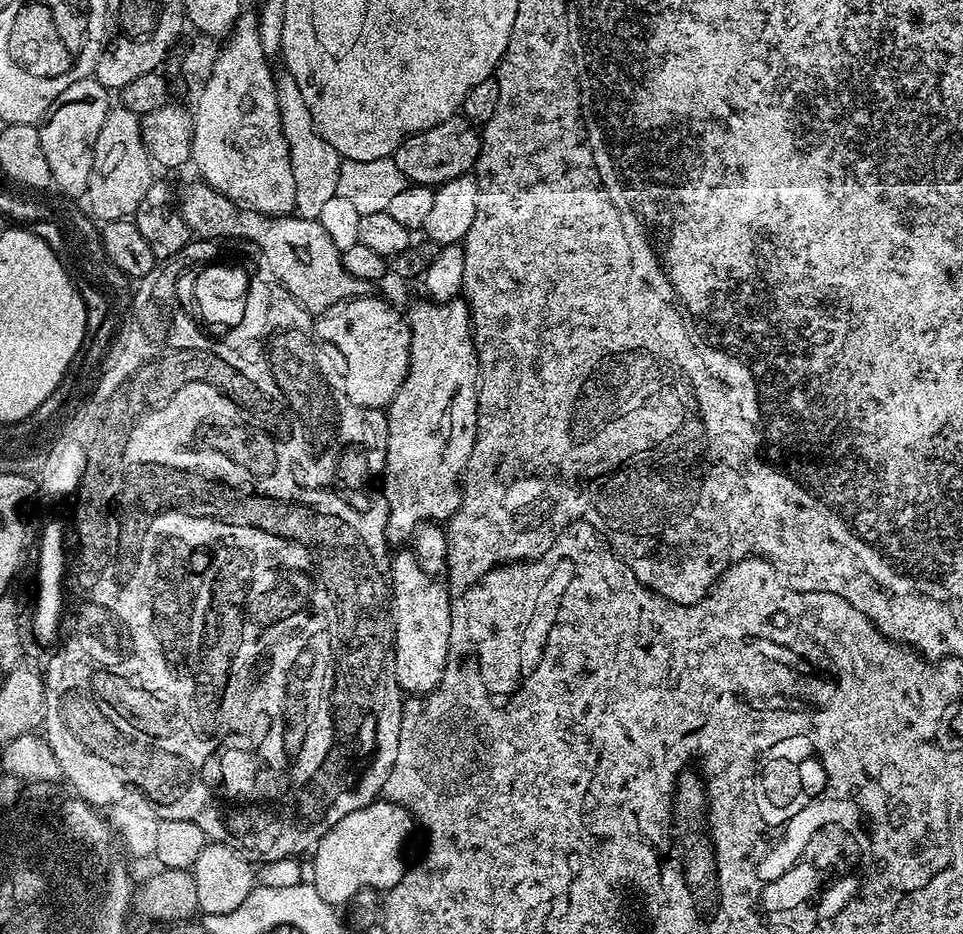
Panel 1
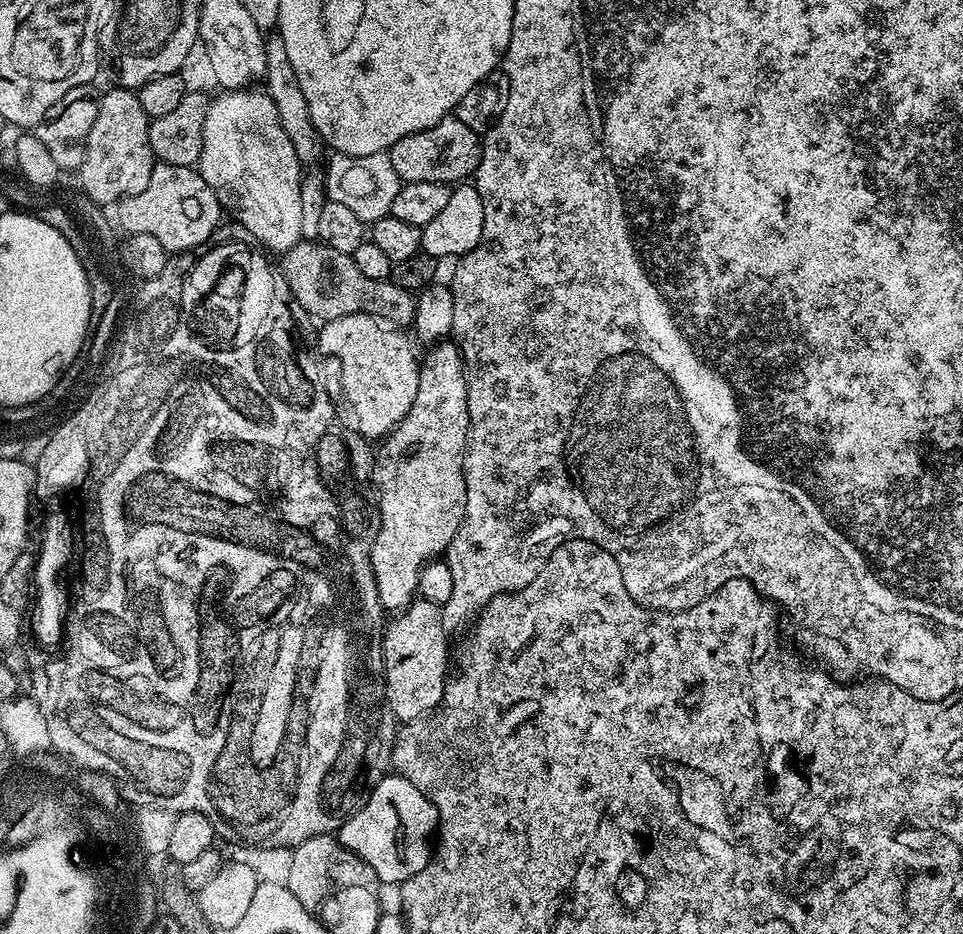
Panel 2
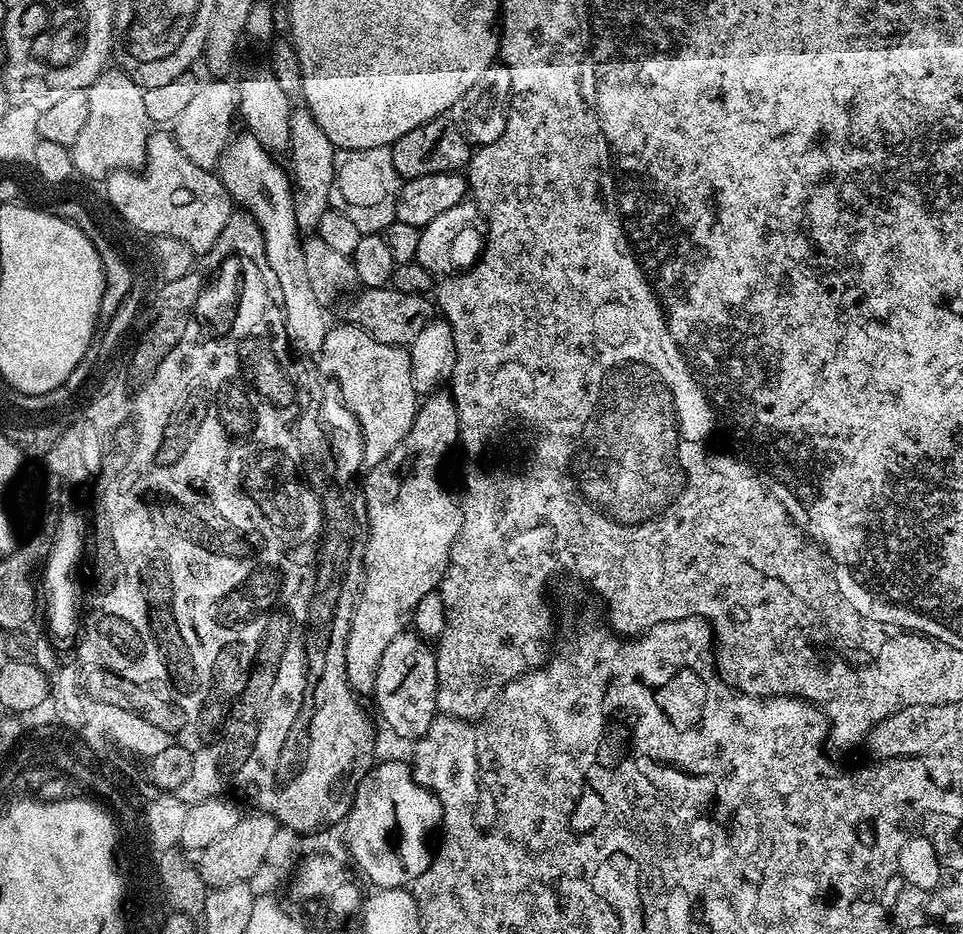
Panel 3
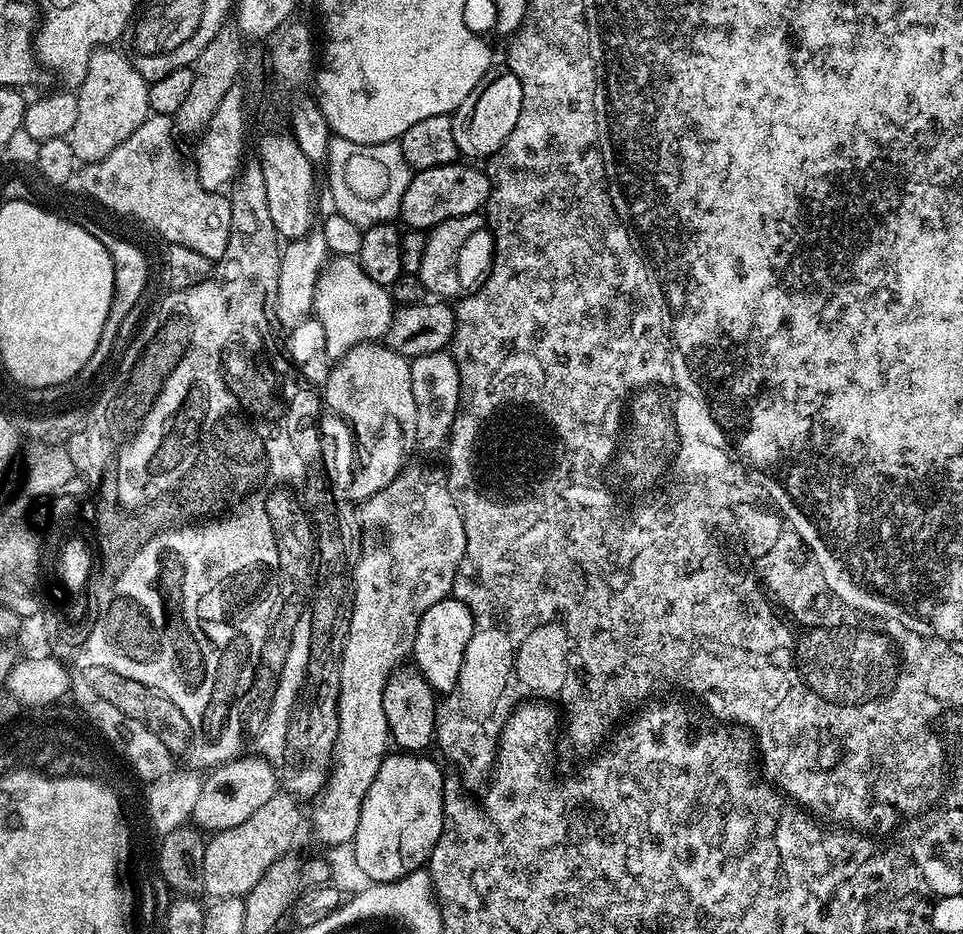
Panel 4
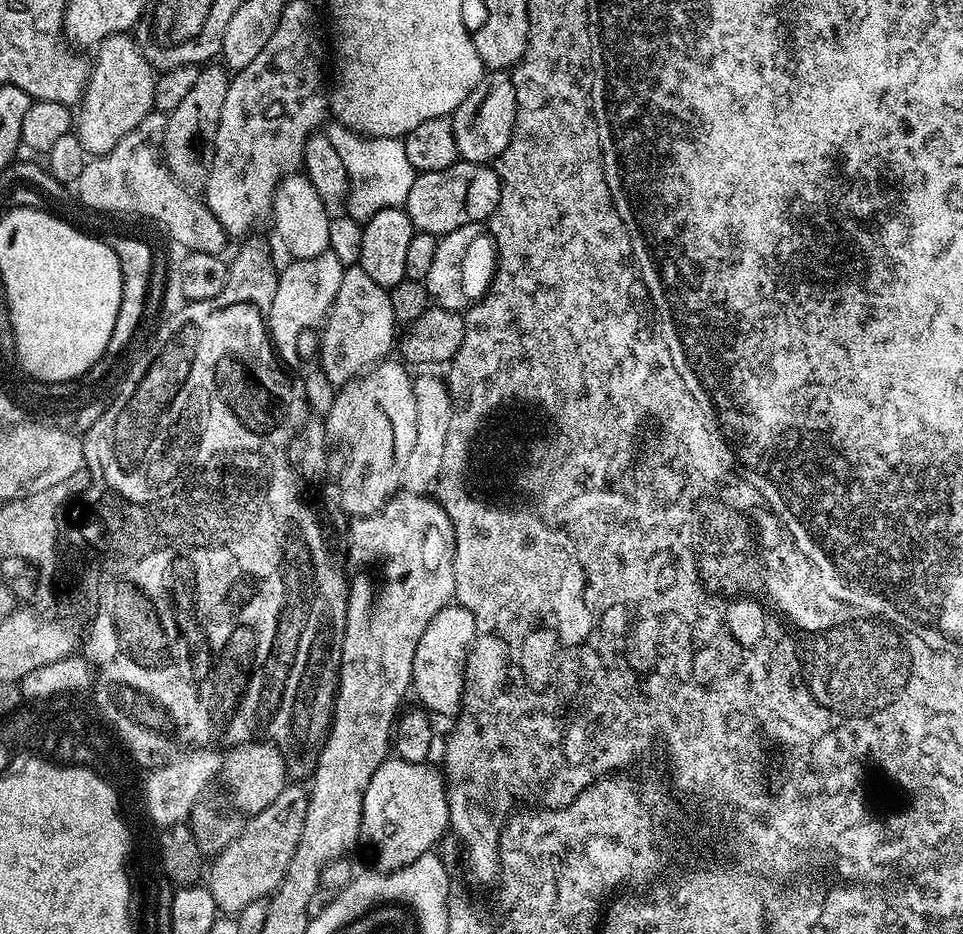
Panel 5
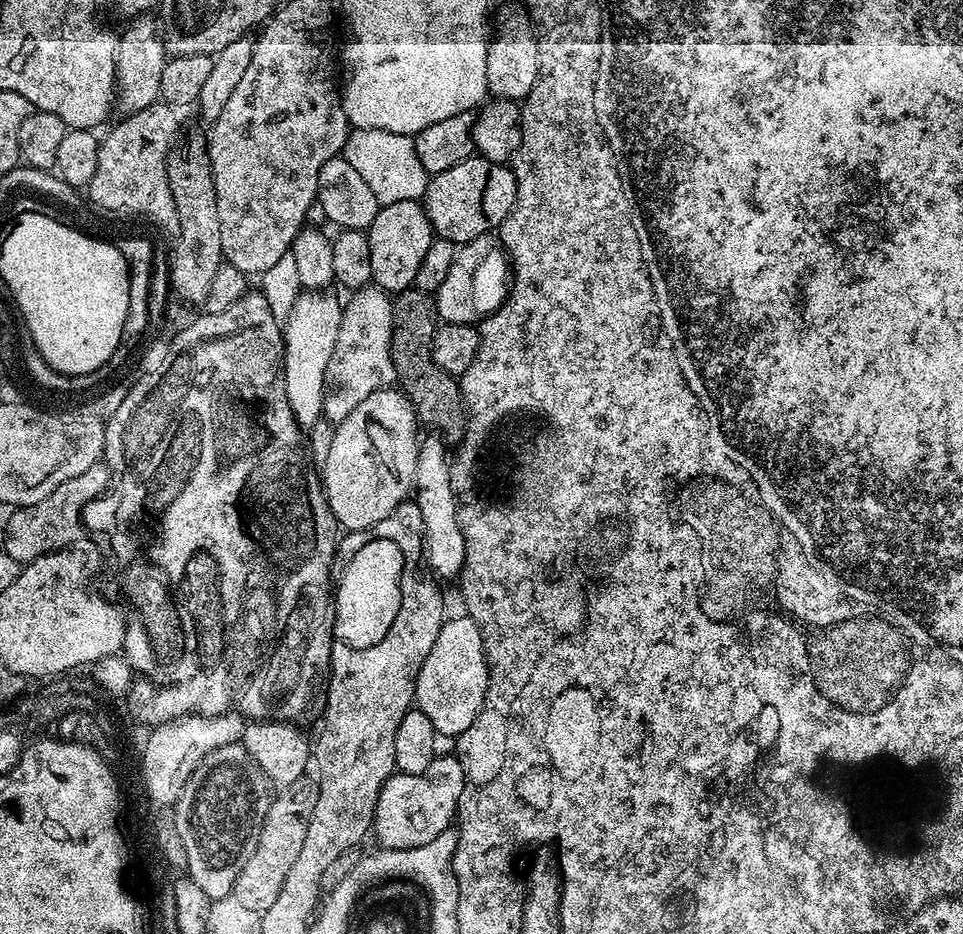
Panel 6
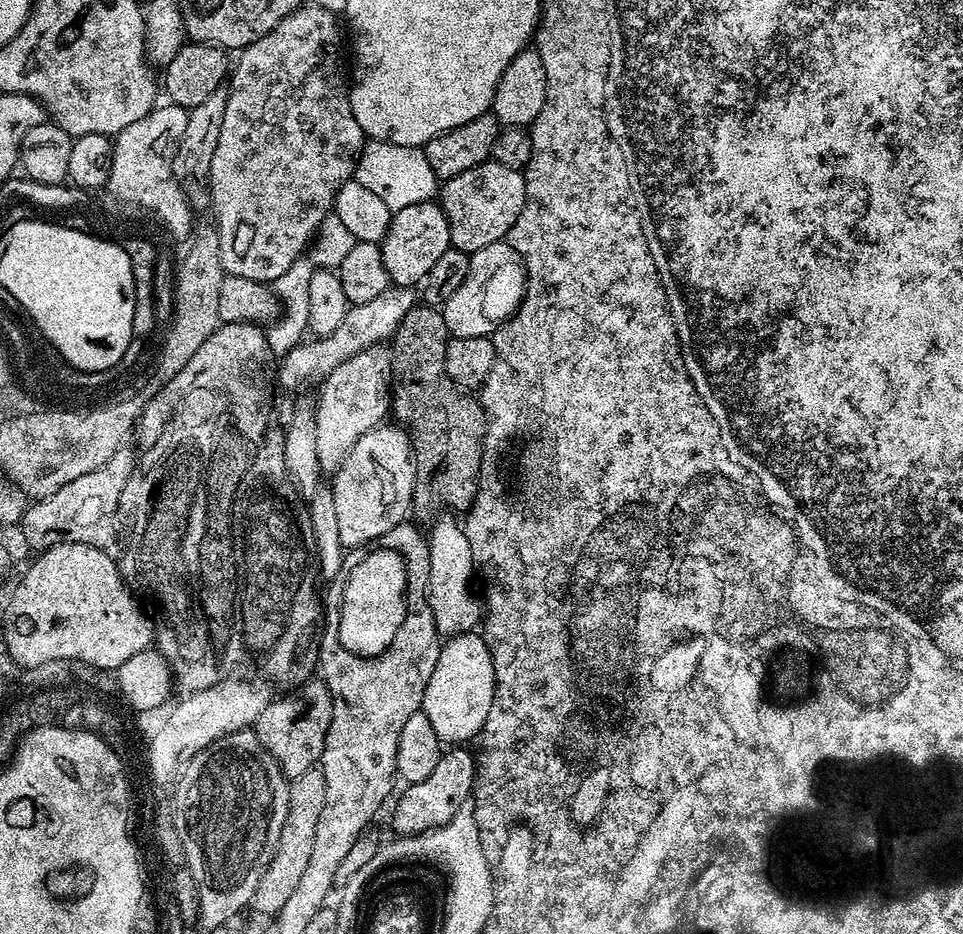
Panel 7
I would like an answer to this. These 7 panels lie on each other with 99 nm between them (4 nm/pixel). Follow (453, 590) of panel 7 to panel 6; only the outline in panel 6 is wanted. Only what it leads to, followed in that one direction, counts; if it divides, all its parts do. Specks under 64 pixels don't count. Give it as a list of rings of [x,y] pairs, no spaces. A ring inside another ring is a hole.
[[[438,442],[421,443],[416,453],[414,502],[418,510],[422,510],[424,560],[429,569],[432,567],[437,572],[435,575],[441,581],[464,572],[464,539],[460,529],[460,520],[456,516],[458,507],[456,494],[454,472],[453,469],[452,472],[448,469],[448,460],[443,446]]]

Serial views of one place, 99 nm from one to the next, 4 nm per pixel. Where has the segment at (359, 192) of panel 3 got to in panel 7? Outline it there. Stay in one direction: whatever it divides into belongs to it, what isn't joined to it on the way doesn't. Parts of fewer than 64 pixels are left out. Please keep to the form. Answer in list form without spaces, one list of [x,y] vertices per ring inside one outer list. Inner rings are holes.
[[[385,140],[365,143],[356,161],[354,178],[370,190],[370,194],[382,198],[393,212],[402,210],[402,206],[427,204],[438,192],[438,181],[434,170],[430,170],[430,162],[426,162],[423,147],[398,146]]]

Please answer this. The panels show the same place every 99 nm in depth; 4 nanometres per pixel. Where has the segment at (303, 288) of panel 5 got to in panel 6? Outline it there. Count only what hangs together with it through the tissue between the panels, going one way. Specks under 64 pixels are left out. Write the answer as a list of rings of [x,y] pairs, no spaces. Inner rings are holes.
[[[310,294],[314,296],[299,295],[290,315],[282,322],[282,375],[284,378],[284,391],[286,403],[290,406],[295,423],[300,427],[312,426],[323,415],[323,391],[326,365],[334,351],[334,344],[341,324],[343,307],[328,294]]]

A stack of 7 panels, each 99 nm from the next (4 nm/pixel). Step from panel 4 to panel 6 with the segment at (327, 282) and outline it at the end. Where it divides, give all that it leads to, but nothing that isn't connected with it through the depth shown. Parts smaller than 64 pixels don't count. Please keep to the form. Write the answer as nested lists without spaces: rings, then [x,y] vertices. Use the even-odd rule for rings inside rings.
[[[367,284],[363,288],[357,289],[351,293],[352,298],[348,304],[345,303],[341,316],[341,324],[338,330],[338,336],[336,343],[334,344],[334,351],[326,365],[326,372],[324,378],[324,391],[323,391],[323,417],[331,421],[332,424],[337,424],[345,420],[346,415],[350,414],[351,410],[354,410],[355,406],[358,406],[359,402],[364,402],[370,394],[377,392],[382,388],[391,387],[396,381],[396,368],[393,366],[392,360],[392,334],[393,334],[393,310],[391,297],[384,292],[383,289],[377,288],[375,285]]]

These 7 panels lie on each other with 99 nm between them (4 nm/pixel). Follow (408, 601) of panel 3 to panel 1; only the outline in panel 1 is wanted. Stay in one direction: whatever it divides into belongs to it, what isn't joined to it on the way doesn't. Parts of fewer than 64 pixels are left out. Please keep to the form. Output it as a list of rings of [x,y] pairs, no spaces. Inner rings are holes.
[[[421,298],[409,312],[406,312],[408,329],[412,332],[410,338],[410,358],[408,359],[408,373],[398,390],[394,394],[391,404],[386,409],[388,417],[388,445],[386,446],[386,462],[382,479],[386,482],[386,502],[388,503],[388,525],[386,526],[386,538],[389,545],[404,546],[411,541],[416,534],[416,529],[421,524],[429,522],[447,522],[454,513],[460,510],[460,494],[462,491],[461,480],[464,475],[464,467],[468,463],[470,454],[476,449],[476,389],[480,375],[480,365],[476,363],[476,347],[472,341],[474,335],[474,321],[468,313],[468,301],[464,298],[454,300],[434,301]]]

